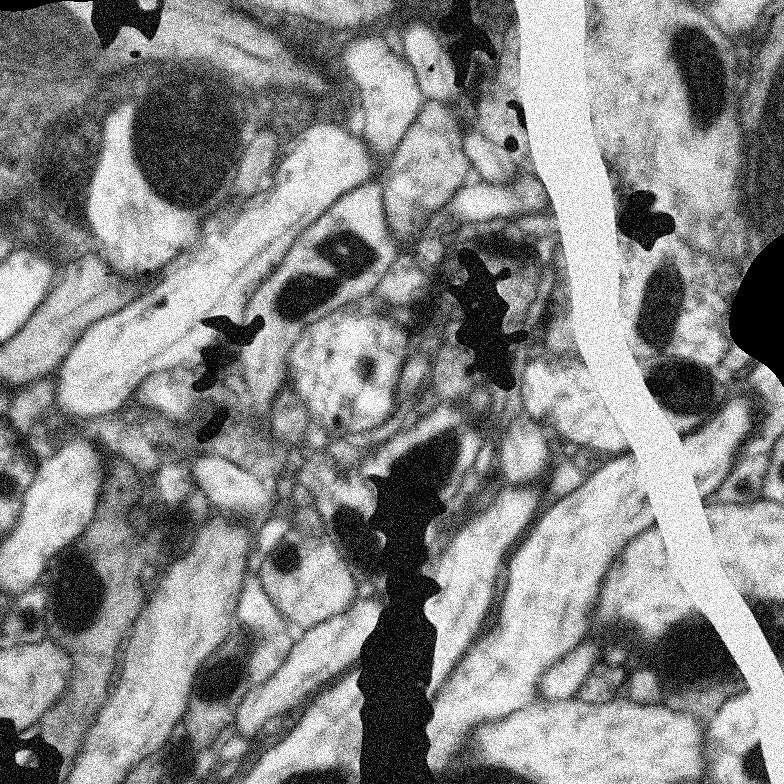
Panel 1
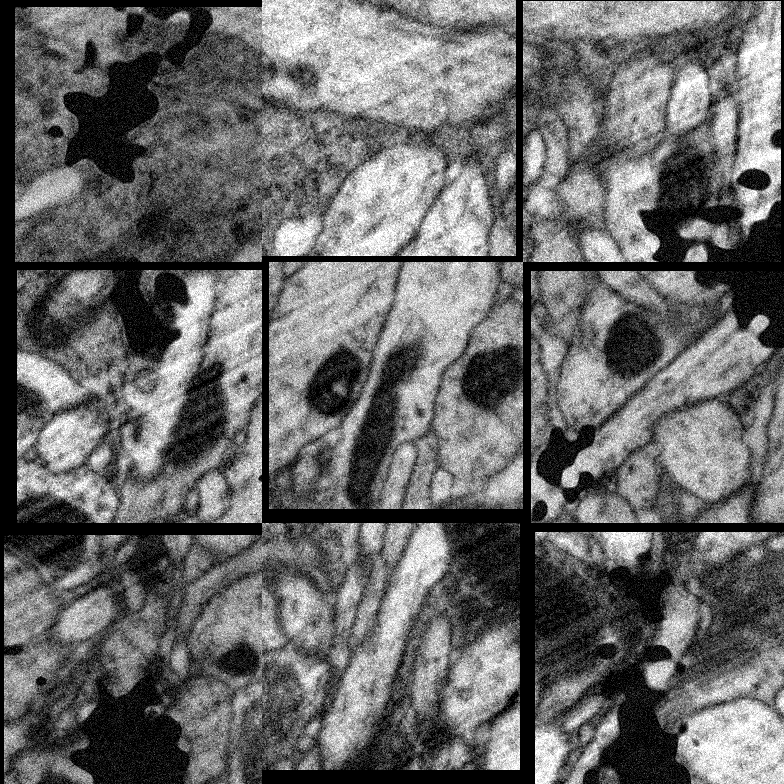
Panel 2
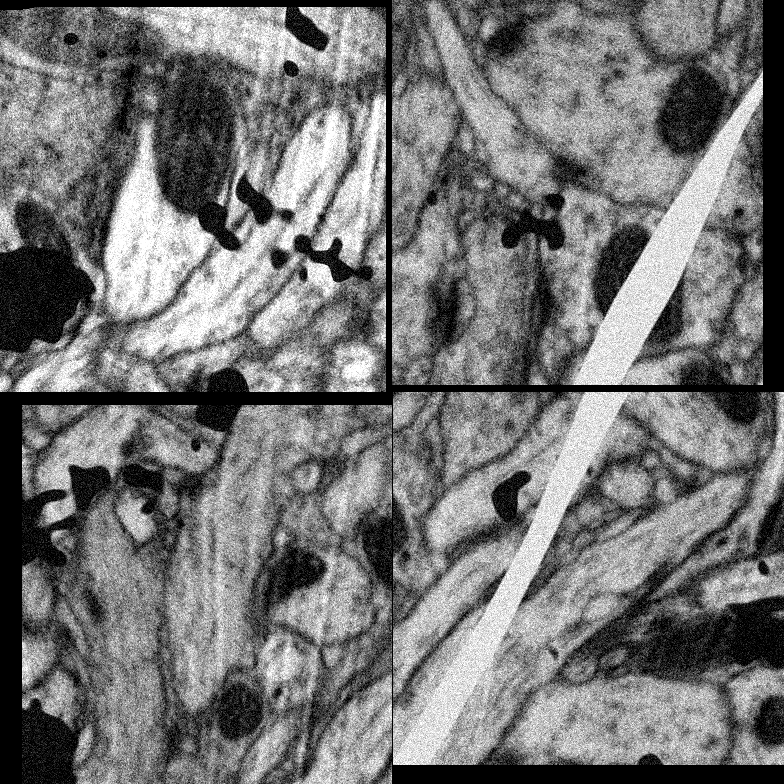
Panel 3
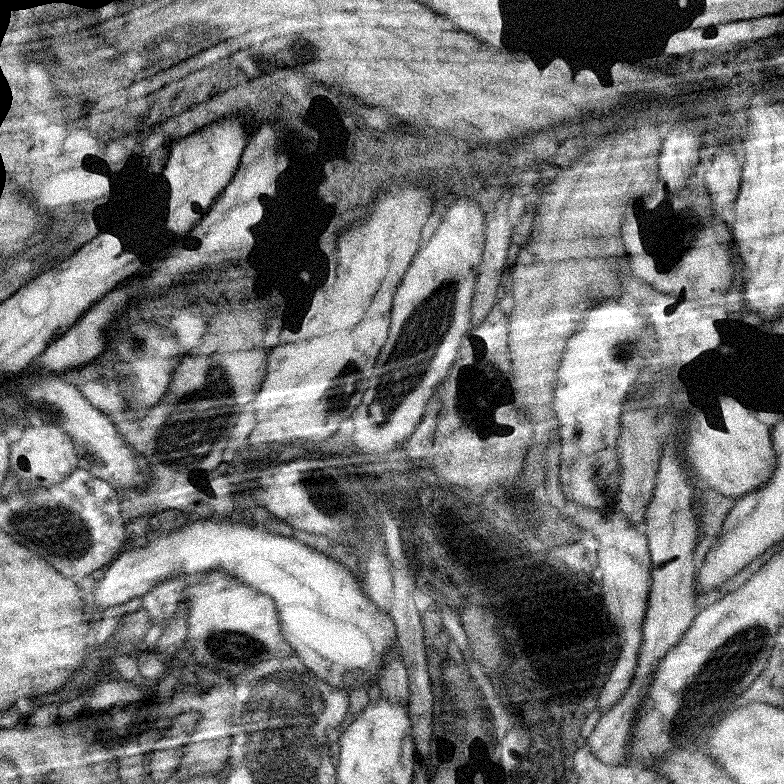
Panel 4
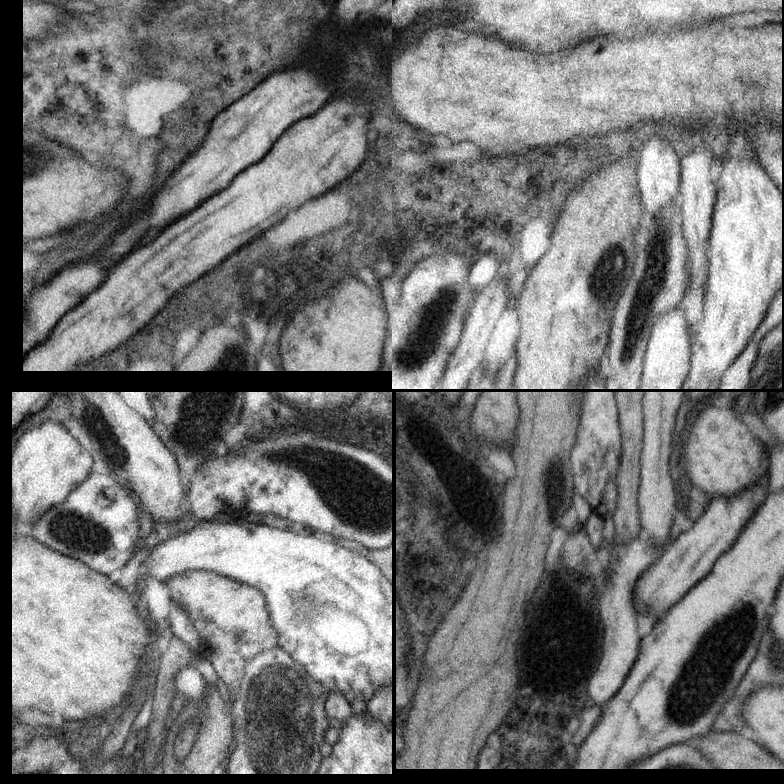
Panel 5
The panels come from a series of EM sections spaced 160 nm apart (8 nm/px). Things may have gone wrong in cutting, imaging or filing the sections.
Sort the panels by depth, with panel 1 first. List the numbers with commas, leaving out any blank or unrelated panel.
1, 3, 2, 4, 5

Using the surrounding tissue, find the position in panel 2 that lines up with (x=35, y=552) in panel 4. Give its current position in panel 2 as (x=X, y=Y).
(x=38, y=562)

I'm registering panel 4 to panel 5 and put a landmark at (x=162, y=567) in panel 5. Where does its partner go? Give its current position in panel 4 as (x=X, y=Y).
(x=150, y=573)

